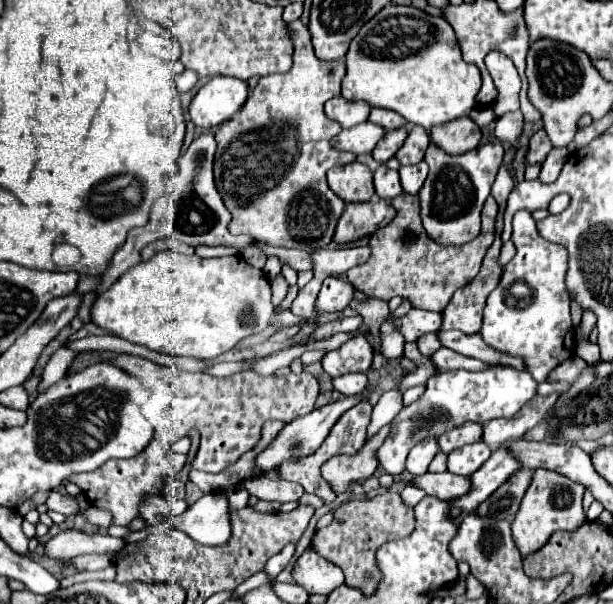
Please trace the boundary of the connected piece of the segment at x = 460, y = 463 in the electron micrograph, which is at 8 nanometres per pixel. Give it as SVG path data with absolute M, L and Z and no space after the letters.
M482 441L454 449L452 453L448 453L448 471L456 475L472 475L490 457L490 453L490 447Z

